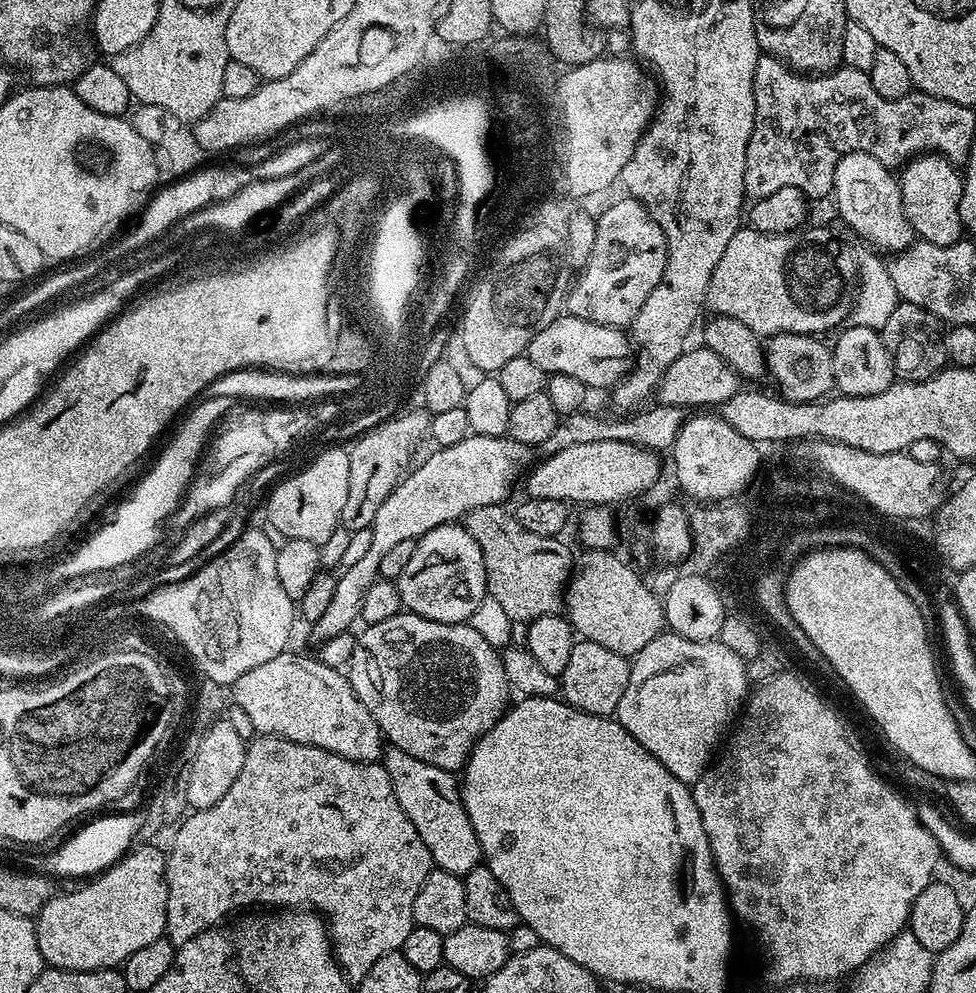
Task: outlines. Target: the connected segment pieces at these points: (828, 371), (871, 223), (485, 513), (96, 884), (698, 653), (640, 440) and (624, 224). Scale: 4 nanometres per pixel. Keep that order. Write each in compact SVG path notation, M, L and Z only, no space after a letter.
M783 332L771 337L766 344L766 372L777 384L779 395L798 404L820 402L834 388L834 358L831 347L823 344L819 335L803 336Z
M851 152L841 158L834 170L832 196L841 218L868 239L865 241L873 249L895 254L906 251L914 243L914 233L902 206L899 179L893 169L882 166L878 158L861 152Z
M504 504L478 506L478 510L469 512L462 521L464 529L482 550L488 596L499 602L514 622L557 615L564 608L564 594L574 567L574 552L563 544L563 539L530 534L516 515L506 509Z
M151 842L141 848L133 847L111 867L105 868L95 878L89 879L73 892L54 894L46 906L34 918L38 950L45 965L66 970L98 970L120 968L134 950L150 946L150 942L161 939L168 927L168 887L164 873L165 853Z
M668 630L654 638L654 642L642 646L640 653L631 657L630 663L630 682L626 682L626 694L622 694L622 702L618 702L615 720L643 748L650 750L650 754L654 754L654 758L674 774L674 778L689 786L695 784L713 763L712 751L716 743L725 739L749 695L750 681L745 661L740 660L734 650L721 644L719 639L687 640Z
M653 403L645 410L630 414L626 420L603 420L595 416L589 410L581 410L563 417L560 425L538 446L541 457L558 454L558 450L567 450L569 446L582 446L586 442L606 442L607 440L621 440L627 444L637 444L639 448L651 448L653 450L670 450L674 446L676 436L684 425L686 412L683 408L666 406L665 404Z
M623 199L599 213L594 248L569 287L566 312L574 318L586 318L586 322L627 329L650 298L650 290L664 280L668 239L637 200Z

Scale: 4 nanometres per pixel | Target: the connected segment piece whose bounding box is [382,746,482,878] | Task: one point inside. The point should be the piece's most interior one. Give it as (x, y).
(432, 797)

